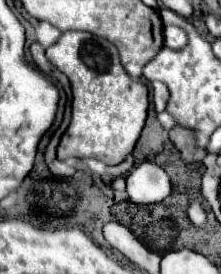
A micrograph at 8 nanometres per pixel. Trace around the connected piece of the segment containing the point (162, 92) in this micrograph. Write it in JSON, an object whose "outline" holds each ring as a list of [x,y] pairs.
{"outline":[[[159,82],[157,86],[153,86],[153,102],[155,102],[155,110],[157,112],[163,112],[165,106],[167,106],[167,100],[169,100],[169,90],[163,82]]]}

